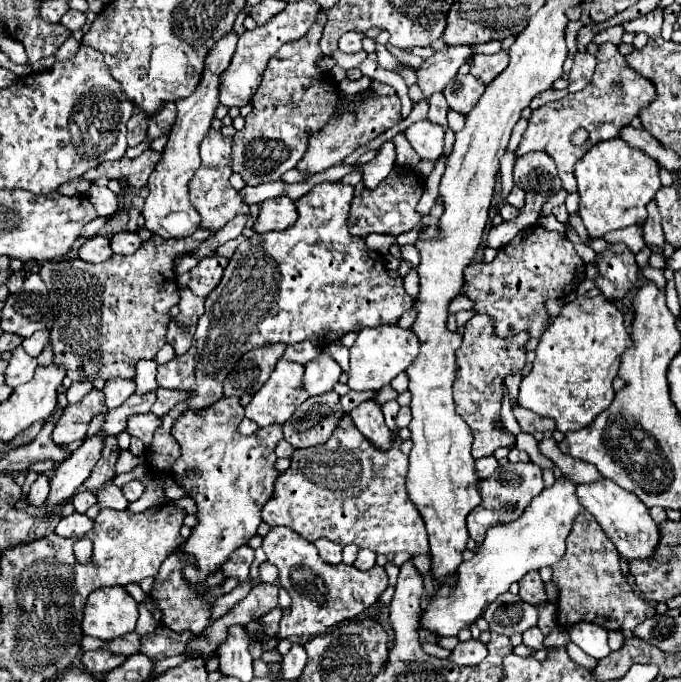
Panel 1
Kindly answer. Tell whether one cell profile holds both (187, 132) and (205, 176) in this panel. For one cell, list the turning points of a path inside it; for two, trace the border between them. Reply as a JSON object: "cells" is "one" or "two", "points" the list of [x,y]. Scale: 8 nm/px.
{"cells":"two","points":[[200,228],[201,216],[199,216],[194,205],[191,204],[189,184],[191,178],[194,177],[199,166],[201,166],[199,144],[211,129]]}

